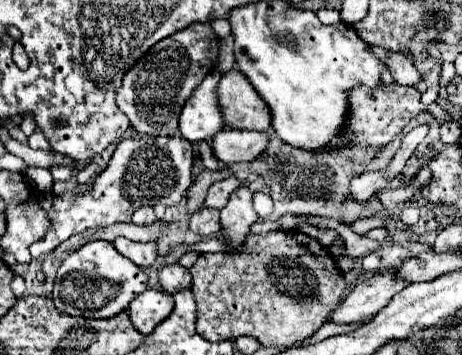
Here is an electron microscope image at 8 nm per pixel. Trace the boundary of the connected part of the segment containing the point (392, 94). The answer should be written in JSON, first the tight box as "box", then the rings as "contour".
{"box":[334,83,424,149],"contour":[[[380,83],[378,89],[370,89],[366,85],[358,85],[350,89],[348,95],[348,117],[344,129],[338,133],[338,139],[334,141],[336,149],[362,145],[362,147],[374,147],[380,149],[386,143],[390,143],[408,123],[412,117],[416,117],[420,111],[424,111],[424,105],[420,103],[420,91],[416,87],[404,87],[398,83]]]}

